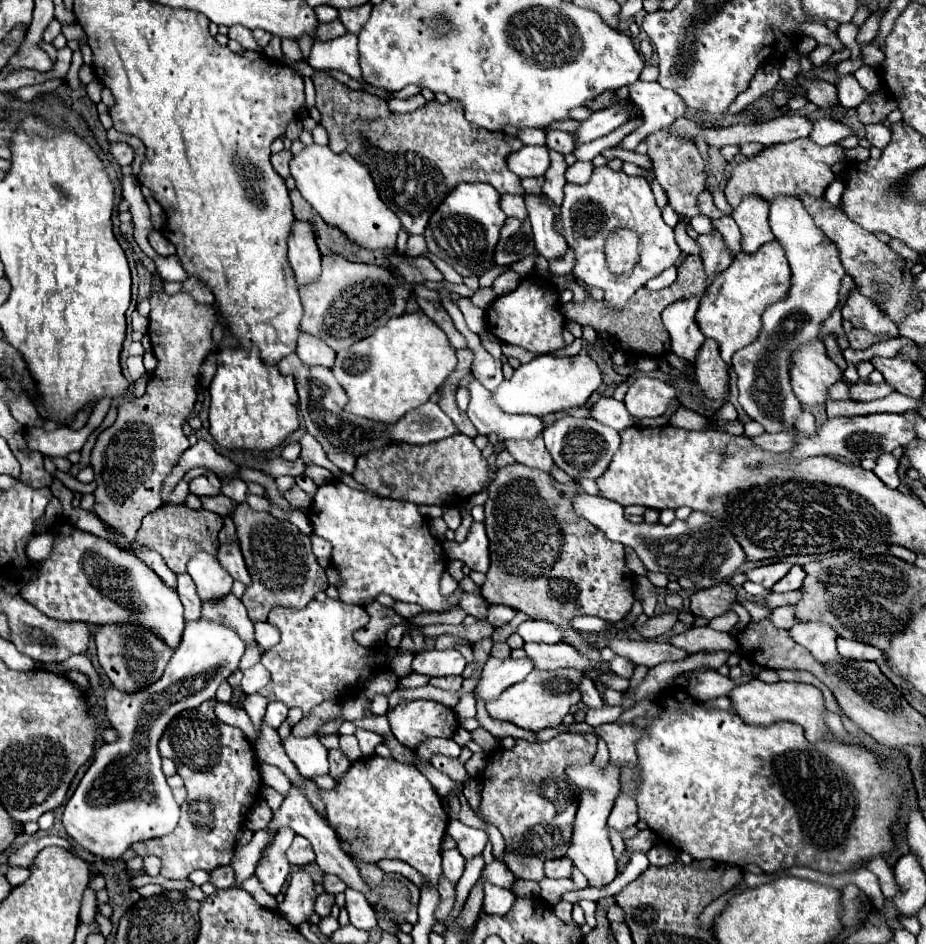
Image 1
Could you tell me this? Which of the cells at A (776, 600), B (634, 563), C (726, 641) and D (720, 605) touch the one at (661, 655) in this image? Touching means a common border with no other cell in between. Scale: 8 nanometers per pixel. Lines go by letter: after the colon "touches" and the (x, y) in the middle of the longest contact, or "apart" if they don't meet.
A: apart
B: apart
C: touches (679, 648)
D: apart

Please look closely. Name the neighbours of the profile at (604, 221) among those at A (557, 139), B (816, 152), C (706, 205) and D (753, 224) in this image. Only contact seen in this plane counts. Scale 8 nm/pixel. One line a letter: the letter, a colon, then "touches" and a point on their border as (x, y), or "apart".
A: apart
B: apart
C: apart
D: apart

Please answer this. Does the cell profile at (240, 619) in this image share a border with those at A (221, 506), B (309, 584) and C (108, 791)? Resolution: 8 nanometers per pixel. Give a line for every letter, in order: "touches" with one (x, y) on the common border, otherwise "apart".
A: apart
B: touches (246, 610)
C: touches (228, 627)

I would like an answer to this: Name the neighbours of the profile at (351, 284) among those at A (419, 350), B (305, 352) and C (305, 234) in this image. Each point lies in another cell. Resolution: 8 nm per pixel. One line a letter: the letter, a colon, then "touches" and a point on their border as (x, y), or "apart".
A: touches (372, 333)
B: touches (319, 338)
C: touches (319, 275)

